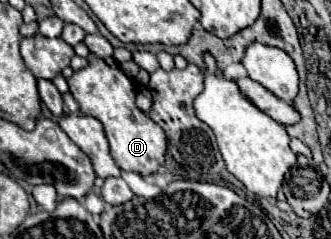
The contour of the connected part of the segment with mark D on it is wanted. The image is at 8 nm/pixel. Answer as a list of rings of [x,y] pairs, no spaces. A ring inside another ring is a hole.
[[[90,54],[88,66],[80,72],[74,72],[74,76],[68,78],[68,86],[80,106],[80,114],[94,116],[102,124],[104,134],[110,142],[110,154],[120,170],[130,170],[148,176],[164,164],[164,130],[158,124],[152,124],[152,120],[148,120],[148,116],[134,104],[134,84],[120,68],[112,68],[102,58]]]

